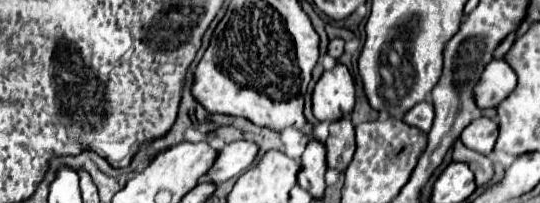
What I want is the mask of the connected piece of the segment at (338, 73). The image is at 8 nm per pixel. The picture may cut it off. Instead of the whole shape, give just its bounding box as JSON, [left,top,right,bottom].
[312,65,354,121]

